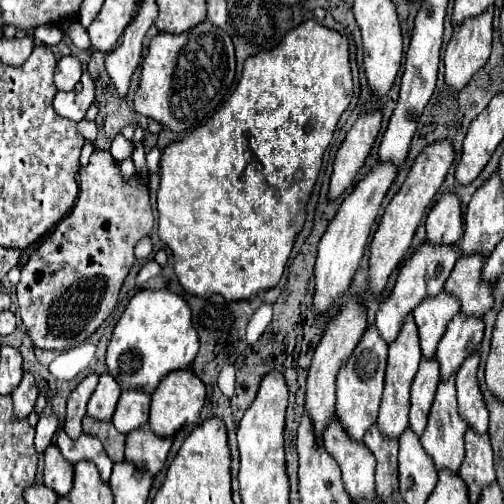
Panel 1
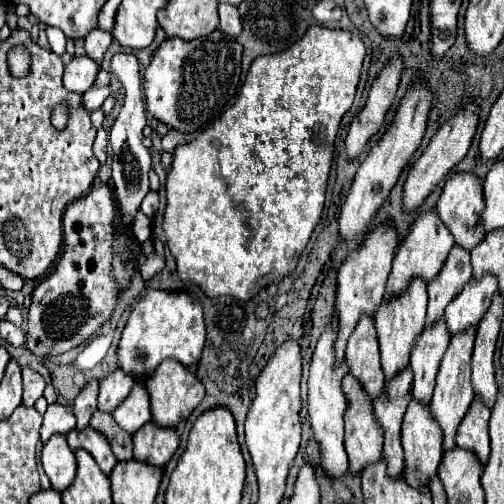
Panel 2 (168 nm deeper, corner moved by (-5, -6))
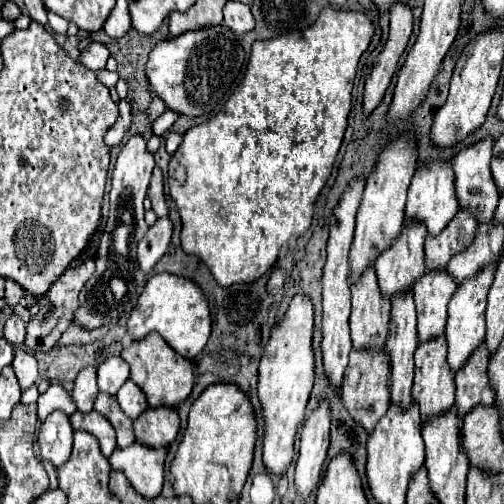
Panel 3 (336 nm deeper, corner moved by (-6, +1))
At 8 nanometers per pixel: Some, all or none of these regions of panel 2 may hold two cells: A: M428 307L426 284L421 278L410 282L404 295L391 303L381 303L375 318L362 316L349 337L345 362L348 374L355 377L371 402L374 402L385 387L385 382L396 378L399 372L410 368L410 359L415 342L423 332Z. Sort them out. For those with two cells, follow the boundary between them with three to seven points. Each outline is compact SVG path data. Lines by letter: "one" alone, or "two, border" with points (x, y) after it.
A: two, border (374, 318), (380, 362), (386, 381)

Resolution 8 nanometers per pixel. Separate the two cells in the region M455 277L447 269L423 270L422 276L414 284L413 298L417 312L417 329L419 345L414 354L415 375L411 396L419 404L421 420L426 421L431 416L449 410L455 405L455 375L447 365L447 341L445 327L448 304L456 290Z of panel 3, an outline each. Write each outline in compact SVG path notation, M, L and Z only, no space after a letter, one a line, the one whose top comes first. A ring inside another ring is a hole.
M425 268L412 287L419 343L427 343L445 333L448 304L456 285L455 277L447 269Z
M445 333L427 343L419 343L414 354L415 375L411 396L419 404L421 420L426 421L431 416L449 410L455 405L455 375L447 365L447 341Z

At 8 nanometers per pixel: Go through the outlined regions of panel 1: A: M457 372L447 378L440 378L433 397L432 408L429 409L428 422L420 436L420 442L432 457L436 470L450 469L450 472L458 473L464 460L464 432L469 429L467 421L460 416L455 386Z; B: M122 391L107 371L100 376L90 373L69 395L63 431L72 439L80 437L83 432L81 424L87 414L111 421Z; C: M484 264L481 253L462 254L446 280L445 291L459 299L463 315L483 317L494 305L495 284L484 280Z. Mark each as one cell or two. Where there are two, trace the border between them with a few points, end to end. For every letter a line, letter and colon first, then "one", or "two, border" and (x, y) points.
A: one
B: two, border (99, 376), (86, 405), (87, 413)
C: one

